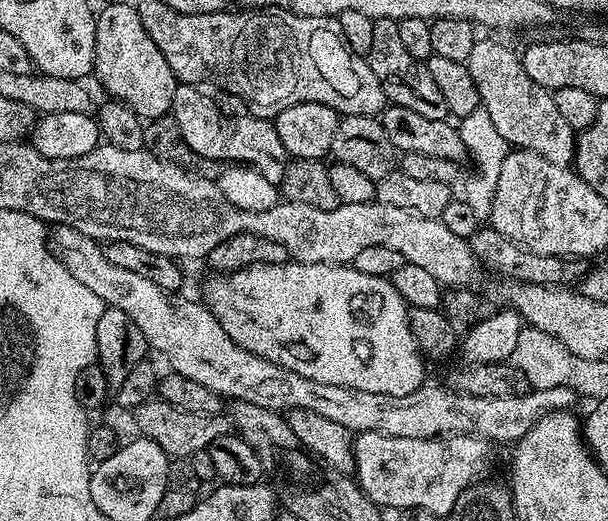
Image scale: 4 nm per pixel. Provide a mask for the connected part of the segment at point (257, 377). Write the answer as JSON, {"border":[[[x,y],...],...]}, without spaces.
{"border":[[[55,226],[49,234],[49,245],[51,253],[73,272],[73,276],[77,276],[80,284],[101,296],[104,307],[121,308],[121,312],[141,328],[141,336],[145,336],[148,347],[154,353],[156,350],[174,373],[189,376],[189,380],[197,380],[197,384],[205,384],[205,388],[213,388],[213,392],[225,400],[248,402],[257,404],[257,408],[280,412],[305,408],[305,412],[317,412],[317,416],[326,416],[355,434],[377,432],[409,440],[469,436],[492,444],[520,442],[542,414],[571,410],[577,402],[576,394],[569,388],[531,389],[525,396],[489,400],[489,396],[461,394],[446,385],[424,384],[409,392],[409,396],[385,396],[385,392],[361,392],[341,384],[321,384],[309,380],[309,376],[297,376],[297,372],[289,372],[289,368],[281,368],[238,346],[202,301],[179,298],[174,302],[171,299],[174,297],[157,288],[153,280],[137,276],[137,272],[129,272],[129,268],[109,264],[103,246],[77,232],[77,228]]]}

